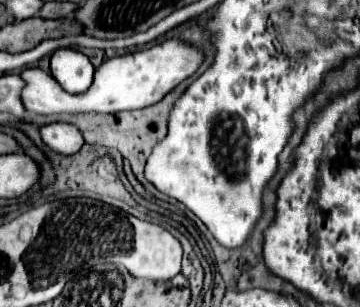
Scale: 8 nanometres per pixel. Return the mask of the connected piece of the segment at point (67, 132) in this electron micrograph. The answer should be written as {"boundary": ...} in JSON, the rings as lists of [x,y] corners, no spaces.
{"boundary":[[[50,123],[42,127],[42,139],[48,147],[52,147],[58,153],[74,155],[82,149],[84,137],[80,135],[80,129],[70,123]]]}

